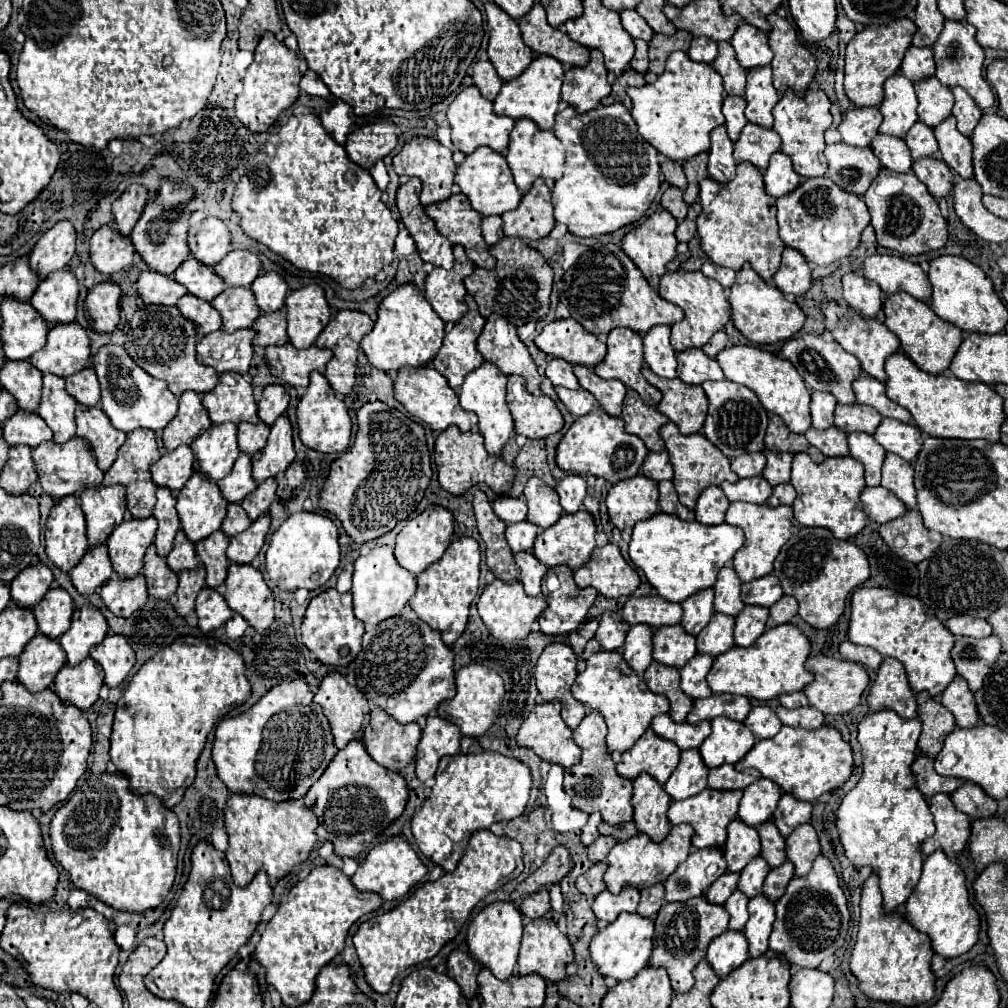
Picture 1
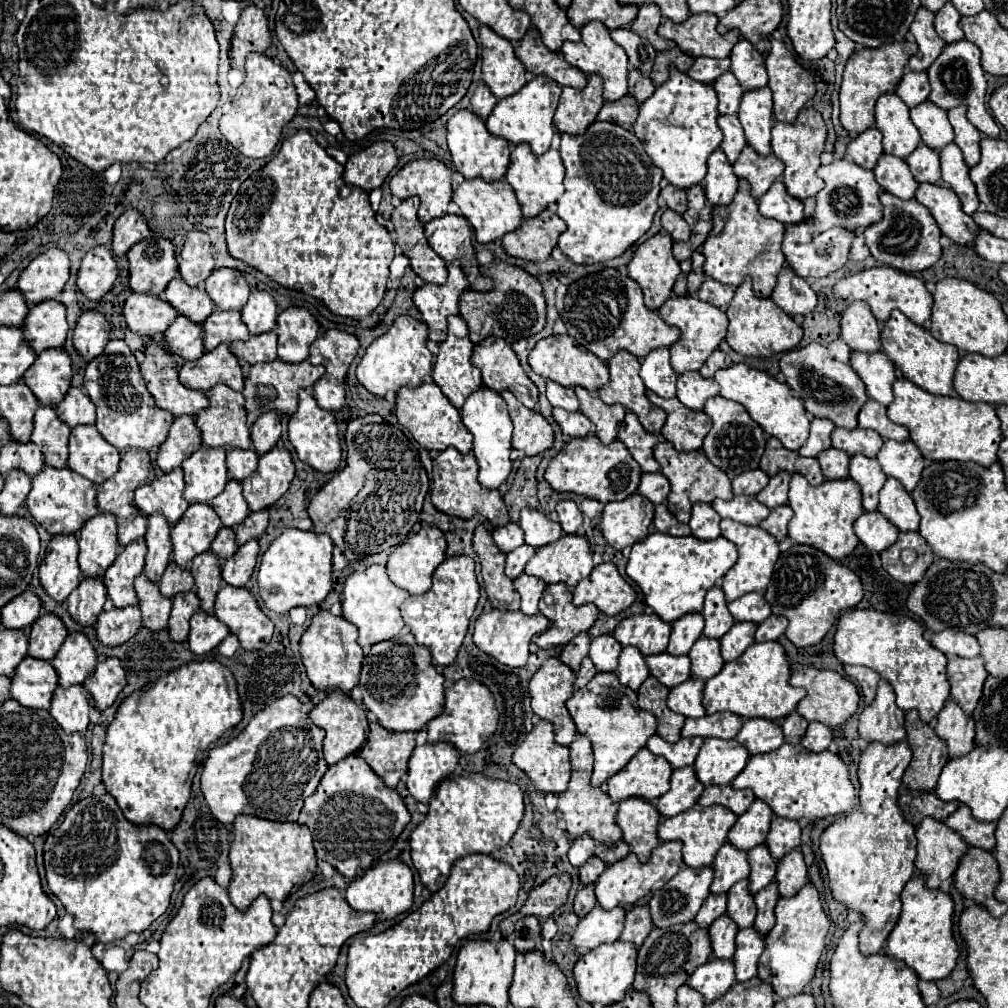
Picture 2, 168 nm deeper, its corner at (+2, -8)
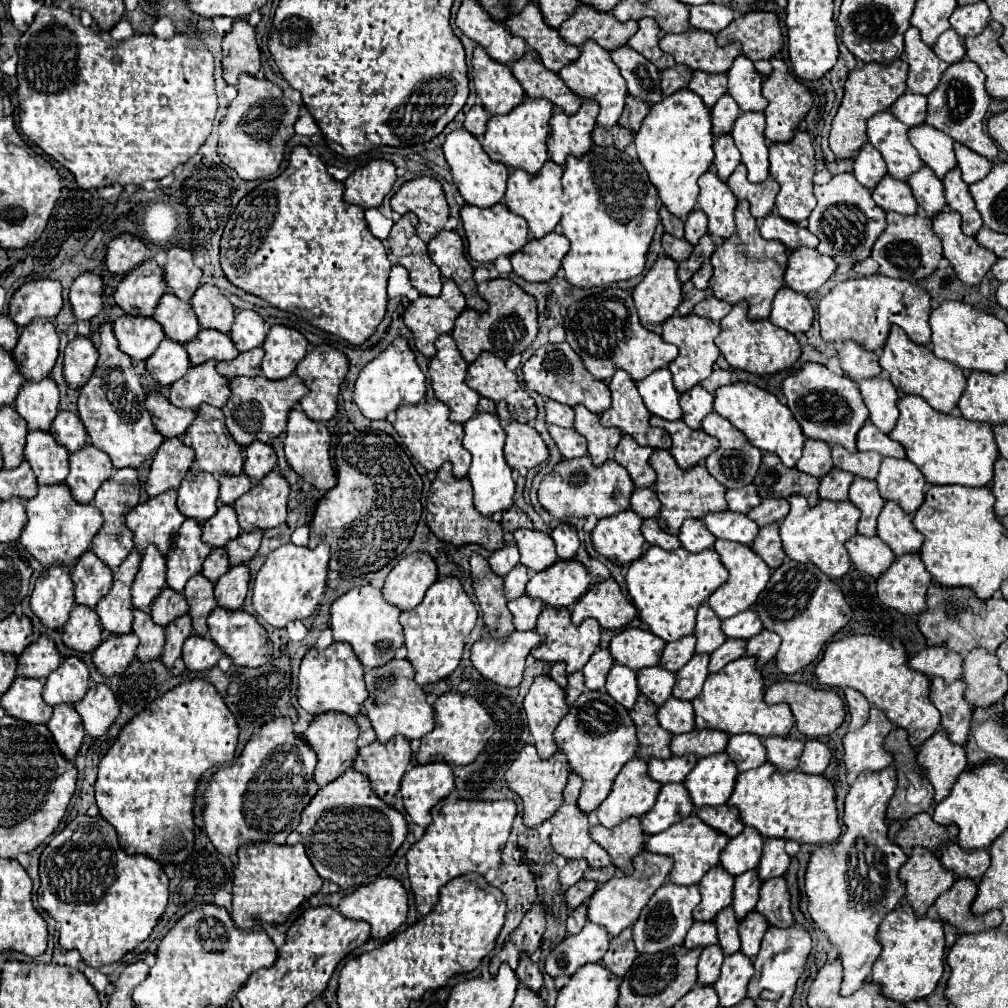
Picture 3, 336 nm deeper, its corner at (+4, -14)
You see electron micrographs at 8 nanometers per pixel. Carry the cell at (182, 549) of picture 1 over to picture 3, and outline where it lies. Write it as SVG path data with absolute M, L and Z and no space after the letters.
M166 586L166 588L160 592L160 596L154 600L150 616L152 616L152 620L154 620L156 624L166 626L168 622L172 622L174 618L178 618L178 616L182 616L182 614L186 614L186 612L188 612L188 602L186 602L186 598L184 598L180 592L174 592L172 588Z

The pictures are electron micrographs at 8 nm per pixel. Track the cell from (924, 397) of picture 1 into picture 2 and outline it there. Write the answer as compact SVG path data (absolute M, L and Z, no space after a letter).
M900 378L894 382L894 402L888 406L888 418L910 430L910 440L924 458L932 462L976 462L990 466L998 460L998 444L1002 440L1000 422L994 406L986 402L964 402L952 396L934 396L920 386Z

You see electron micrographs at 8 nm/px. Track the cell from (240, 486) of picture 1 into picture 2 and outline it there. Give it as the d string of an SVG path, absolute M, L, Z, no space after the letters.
M230 480L226 484L224 492L218 498L214 498L210 502L210 506L216 510L216 514L222 520L222 526L226 526L226 528L238 526L250 514L246 500L242 496L242 484L234 482L234 480Z

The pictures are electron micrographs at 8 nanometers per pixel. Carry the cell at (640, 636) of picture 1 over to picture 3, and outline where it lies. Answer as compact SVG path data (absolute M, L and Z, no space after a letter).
M614 664L606 678L606 690L616 702L620 702L624 708L630 710L640 694L638 682L636 682L636 672L630 670L628 666Z

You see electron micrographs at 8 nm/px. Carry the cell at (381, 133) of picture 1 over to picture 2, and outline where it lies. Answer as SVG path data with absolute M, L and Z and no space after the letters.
M376 142L348 158L344 166L344 180L364 192L380 188L386 176L396 168L398 154L390 142Z

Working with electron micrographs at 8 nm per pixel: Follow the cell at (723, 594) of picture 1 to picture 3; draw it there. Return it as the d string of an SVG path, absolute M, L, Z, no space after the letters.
M704 602L704 604L698 608L696 630L694 630L694 634L696 634L696 638L698 638L698 642L696 642L696 652L698 652L698 654L702 654L702 652L712 654L712 652L726 640L720 624L722 624L722 622L720 622L720 618L716 616L716 612Z

